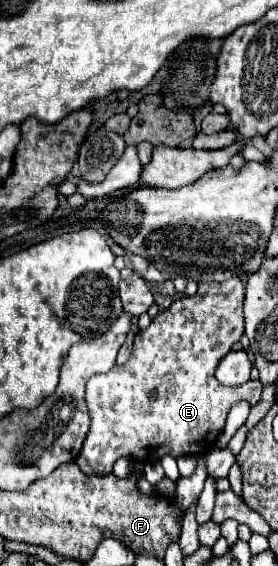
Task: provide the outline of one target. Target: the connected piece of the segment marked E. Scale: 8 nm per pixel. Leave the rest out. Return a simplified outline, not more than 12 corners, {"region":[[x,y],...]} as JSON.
{"region":[[240,278],[200,284],[86,384],[88,476],[200,456],[262,384],[214,370]]}

